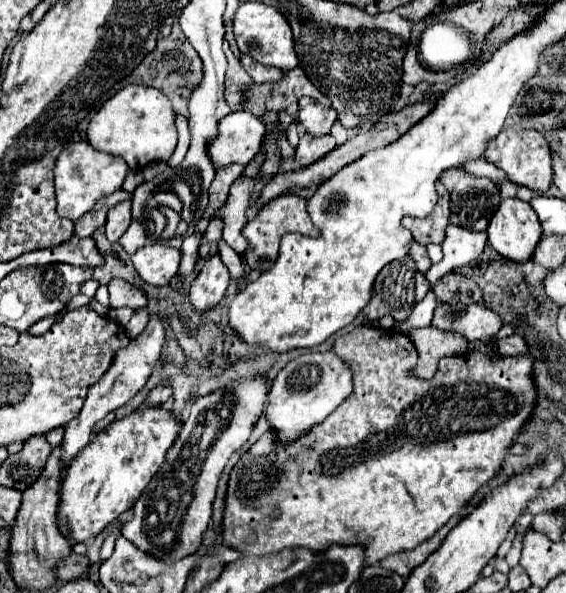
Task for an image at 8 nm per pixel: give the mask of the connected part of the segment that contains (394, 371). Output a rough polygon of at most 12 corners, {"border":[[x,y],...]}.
{"border":[[360,325],[354,393],[230,473],[242,555],[432,537],[534,411],[530,355]]}

